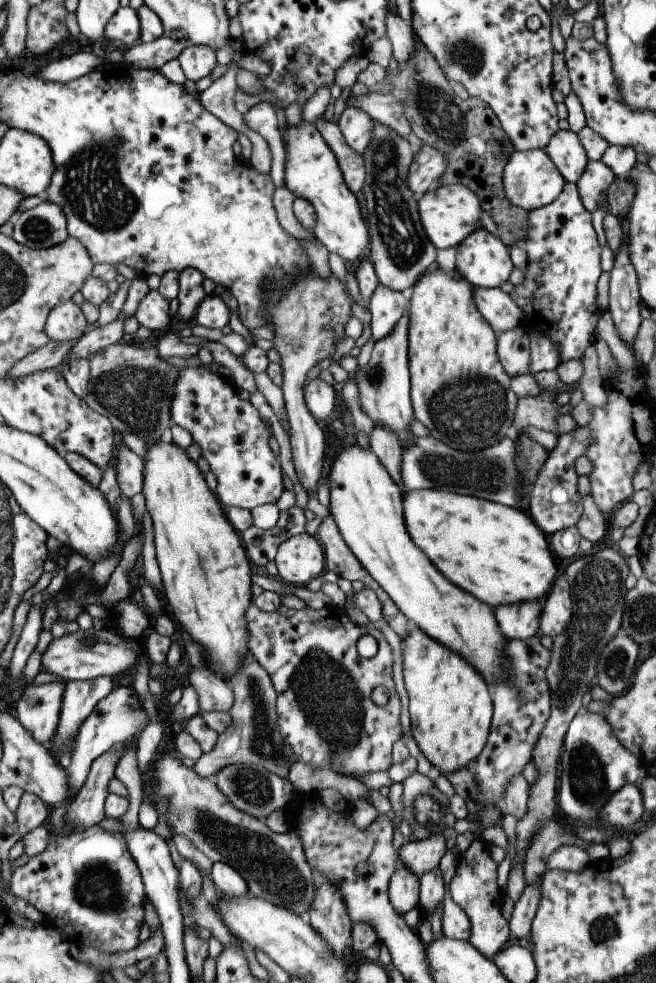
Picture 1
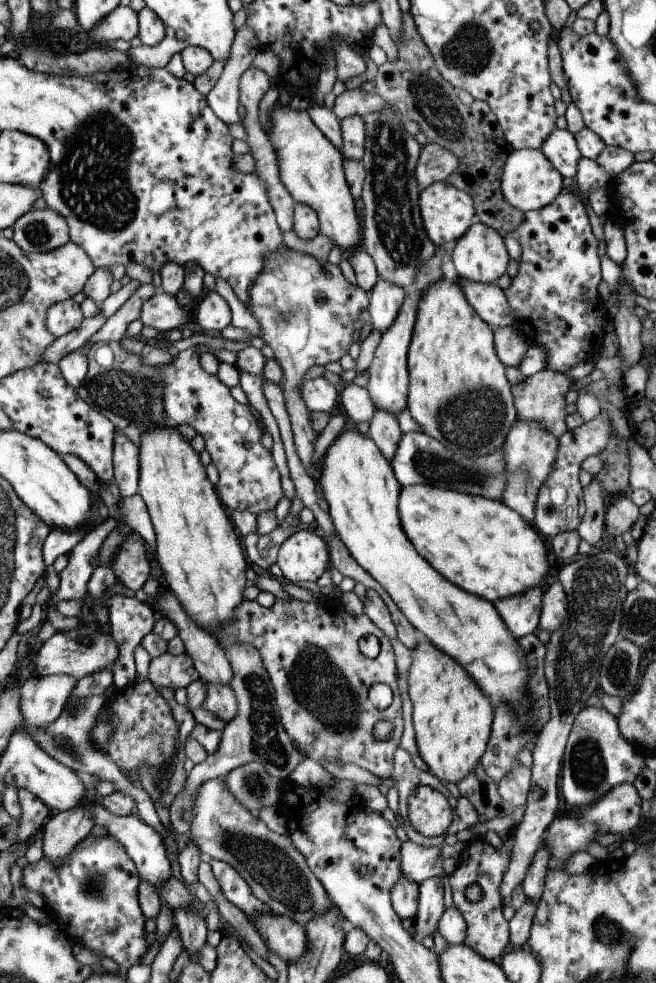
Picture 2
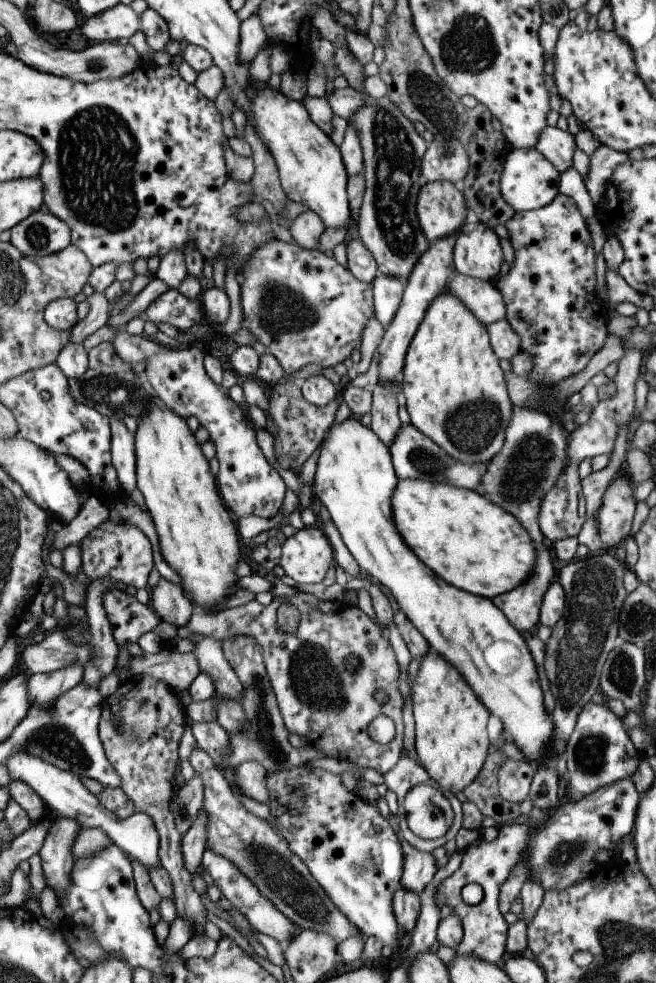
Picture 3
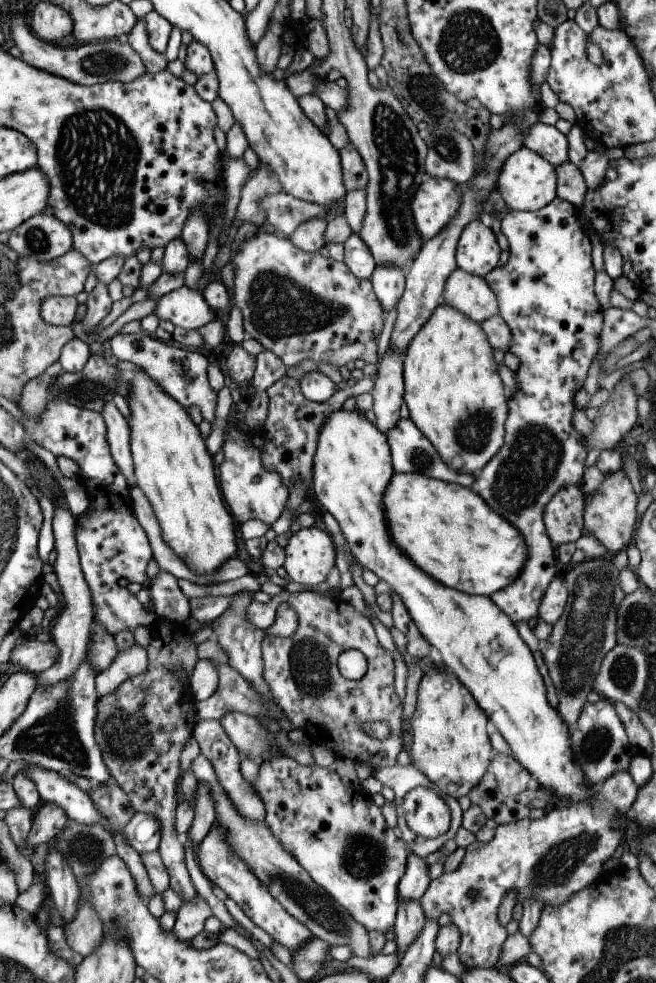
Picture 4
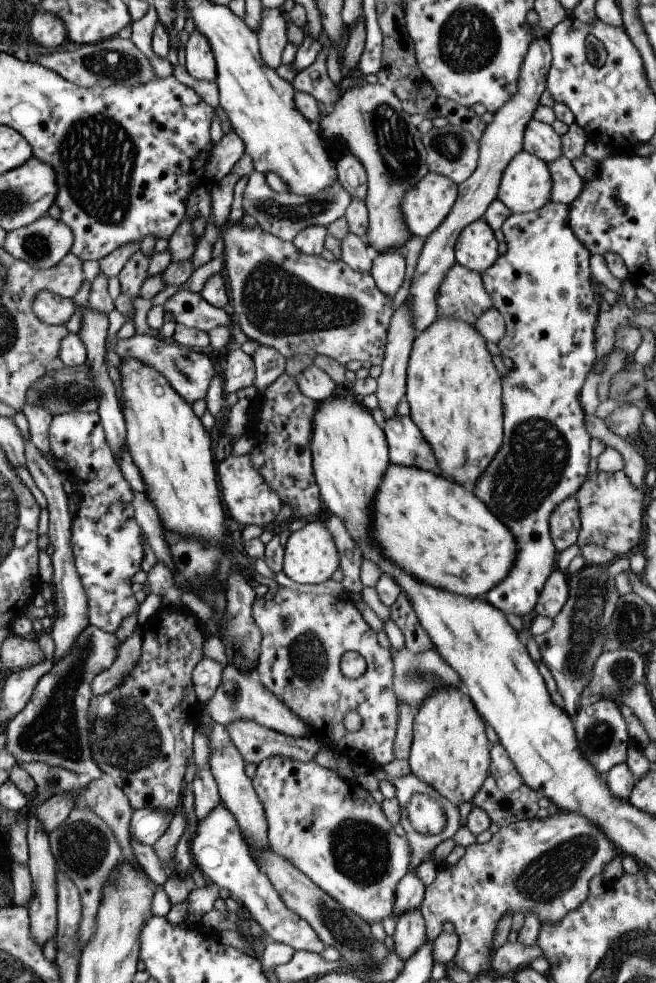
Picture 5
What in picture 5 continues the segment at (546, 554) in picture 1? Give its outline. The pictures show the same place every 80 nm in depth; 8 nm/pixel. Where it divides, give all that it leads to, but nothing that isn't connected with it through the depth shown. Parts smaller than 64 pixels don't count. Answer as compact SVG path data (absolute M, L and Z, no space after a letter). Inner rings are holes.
M390 463L371 504L371 528L379 552L409 576L415 576L415 580L423 580L433 588L475 598L489 592L489 588L495 588L495 584L499 584L503 576L509 576L507 572L514 567L517 546L513 534L495 520L495 516L491 516L491 512L471 492L441 475Z

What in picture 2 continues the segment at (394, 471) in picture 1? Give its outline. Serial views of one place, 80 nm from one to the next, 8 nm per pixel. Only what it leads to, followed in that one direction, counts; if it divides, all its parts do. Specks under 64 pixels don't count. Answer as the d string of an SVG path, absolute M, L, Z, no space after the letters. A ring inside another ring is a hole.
M375 409L368 422L367 434L373 439L382 455L391 462L395 447L402 437L394 414L383 409Z

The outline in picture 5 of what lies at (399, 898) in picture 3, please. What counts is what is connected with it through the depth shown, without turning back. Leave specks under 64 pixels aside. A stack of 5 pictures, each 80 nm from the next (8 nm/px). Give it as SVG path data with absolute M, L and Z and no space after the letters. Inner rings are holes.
M418 908L407 910L394 917L395 928L392 935L394 953L407 960L425 942L424 921Z

